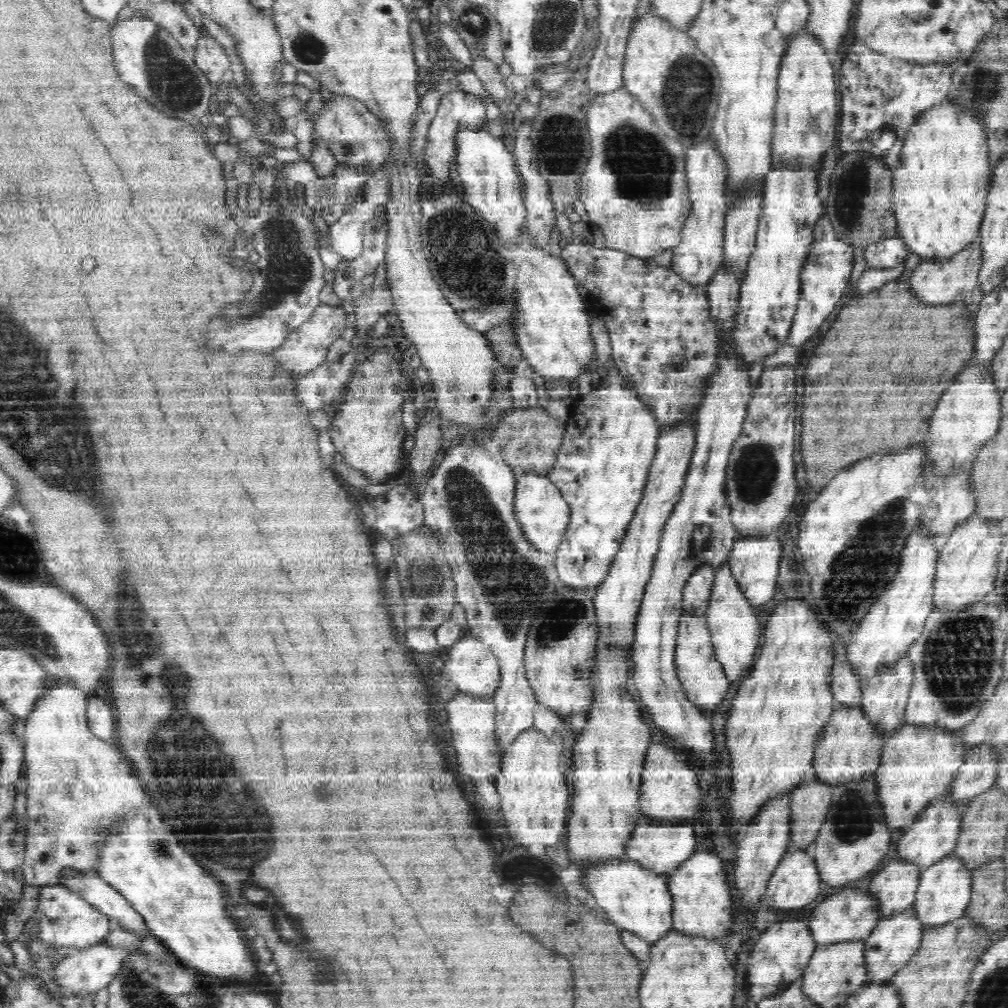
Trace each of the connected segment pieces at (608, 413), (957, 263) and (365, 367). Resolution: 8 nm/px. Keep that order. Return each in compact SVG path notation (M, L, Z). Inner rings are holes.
M620 375L610 377L607 385L600 383L596 391L593 390L575 405L572 419L565 427L558 458L548 474L551 481L563 492L563 497L571 508L569 527L557 548L555 558L558 575L566 588L570 586L578 592L594 593L610 576L612 563L616 560L616 555L627 537L628 527L635 519L637 508L643 499L660 435L656 418L644 408L636 393L626 387L626 379L622 379Z
M975 239L954 252L952 256L932 256L920 262L916 272L912 274L912 286L916 288L916 294L922 300L928 302L950 302L950 300L962 300L962 292L970 292L974 286L980 284L979 276L983 267L983 244Z
M376 352L368 360L366 356L367 353L360 359L359 362L364 364L358 364L354 368L356 372L345 386L345 399L340 401L344 404L338 408L328 434L338 446L343 460L346 460L345 468L346 464L350 464L362 470L370 484L386 484L398 478L409 462L409 457L404 452L407 431L402 423L402 408L406 402L406 394L402 390L402 382L408 382L410 386L412 378L406 378L402 374L400 364L392 360L394 356L390 354Z

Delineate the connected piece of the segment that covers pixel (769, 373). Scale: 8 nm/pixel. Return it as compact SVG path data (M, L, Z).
M790 365L763 371L759 380L759 387L753 390L740 437L736 438L731 446L726 466L726 500L731 510L731 521L740 538L772 536L772 532L776 528L780 528L786 518L790 518L790 510L792 510L794 498L798 494L796 462L794 462L796 406L798 406L796 396L798 396L796 372Z

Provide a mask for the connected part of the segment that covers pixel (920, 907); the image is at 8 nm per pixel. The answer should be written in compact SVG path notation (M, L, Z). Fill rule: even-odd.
M950 852L938 858L934 864L922 868L920 882L917 888L913 908L926 927L934 924L944 924L964 914L971 902L973 887L973 869L955 852Z

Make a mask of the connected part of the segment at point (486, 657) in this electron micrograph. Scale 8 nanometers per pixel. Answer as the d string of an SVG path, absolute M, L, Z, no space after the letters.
M466 634L456 644L449 647L444 655L445 673L448 674L450 682L459 688L458 692L482 699L482 701L493 702L501 685L501 668L498 659L488 645Z

